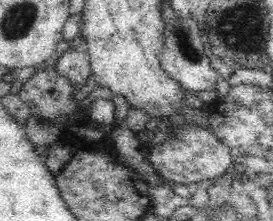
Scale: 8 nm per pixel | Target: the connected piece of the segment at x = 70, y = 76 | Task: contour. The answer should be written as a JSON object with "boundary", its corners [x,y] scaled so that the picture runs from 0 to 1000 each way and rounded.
{"boundary":[[[304,222],[242,226],[198,308],[223,344],[242,348],[278,407],[308,394],[330,344],[341,344],[333,281]]]}

